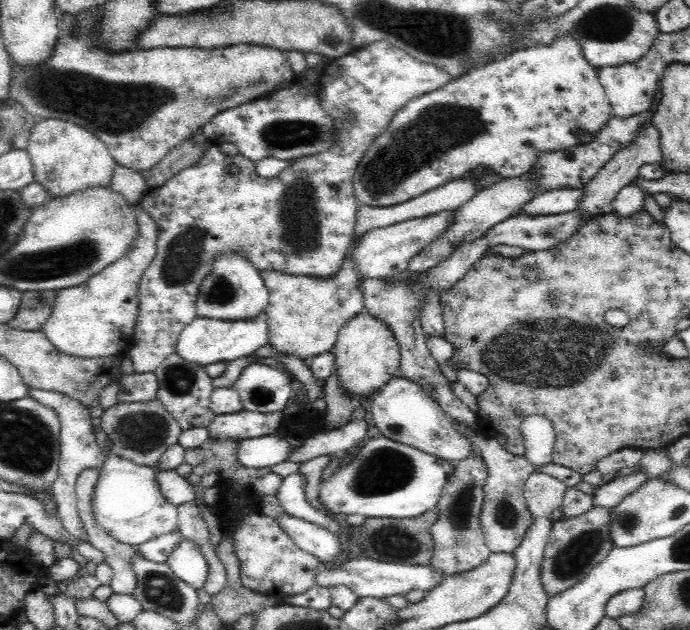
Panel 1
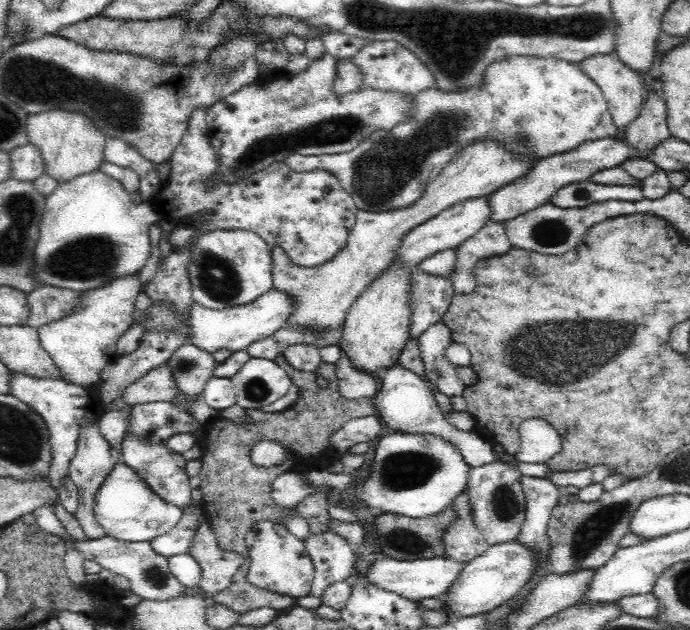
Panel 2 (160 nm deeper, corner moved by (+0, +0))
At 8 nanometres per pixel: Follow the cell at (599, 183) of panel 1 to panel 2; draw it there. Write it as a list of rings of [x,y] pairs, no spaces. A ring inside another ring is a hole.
[[[646,90],[641,113],[624,131],[625,140],[634,150],[648,153],[656,144],[670,138],[671,132],[667,123],[667,104],[657,90]]]

